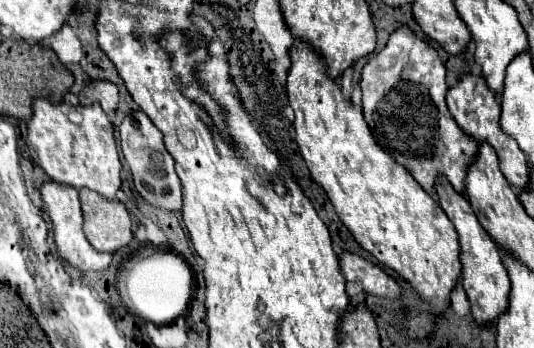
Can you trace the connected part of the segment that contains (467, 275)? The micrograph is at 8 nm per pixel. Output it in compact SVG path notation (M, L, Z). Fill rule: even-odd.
M439 178L437 180L435 194L439 198L439 204L441 204L443 212L455 224L457 234L459 234L461 264L463 264L461 284L463 284L465 294L469 298L471 314L477 320L477 324L481 324L481 326L489 324L489 322L497 322L497 318L507 310L509 290L511 290L511 282L509 282L507 270L505 270L501 254L499 254L499 246L489 238L489 234L485 234L485 230L477 222L477 216L475 216L471 204L467 202L467 198L461 196L461 194L457 194L447 178Z

